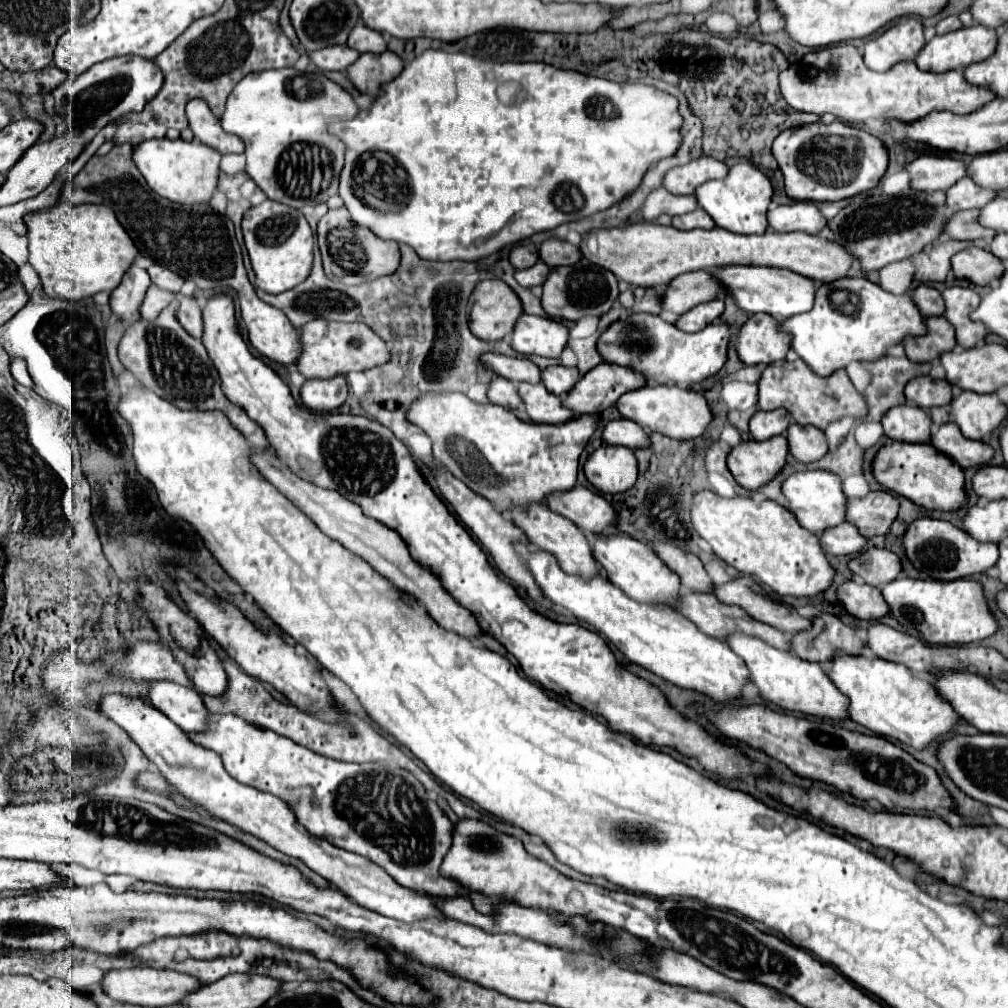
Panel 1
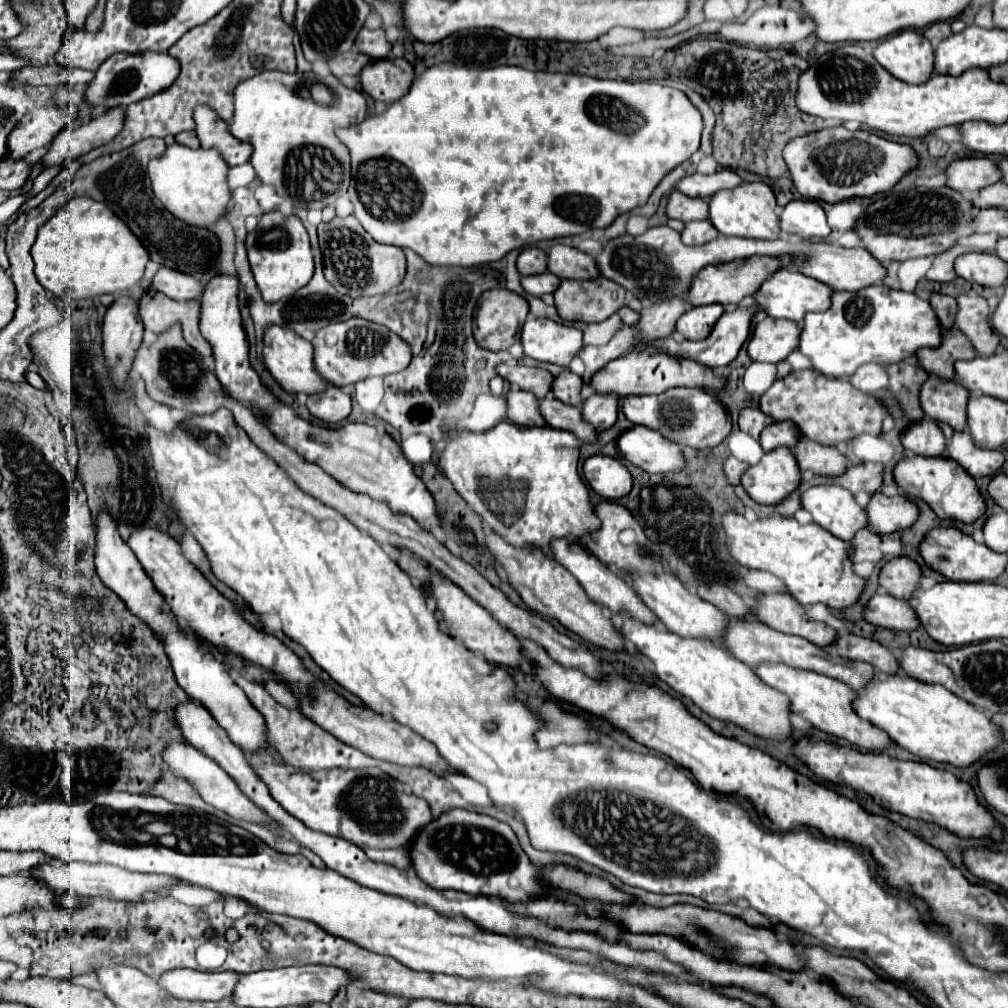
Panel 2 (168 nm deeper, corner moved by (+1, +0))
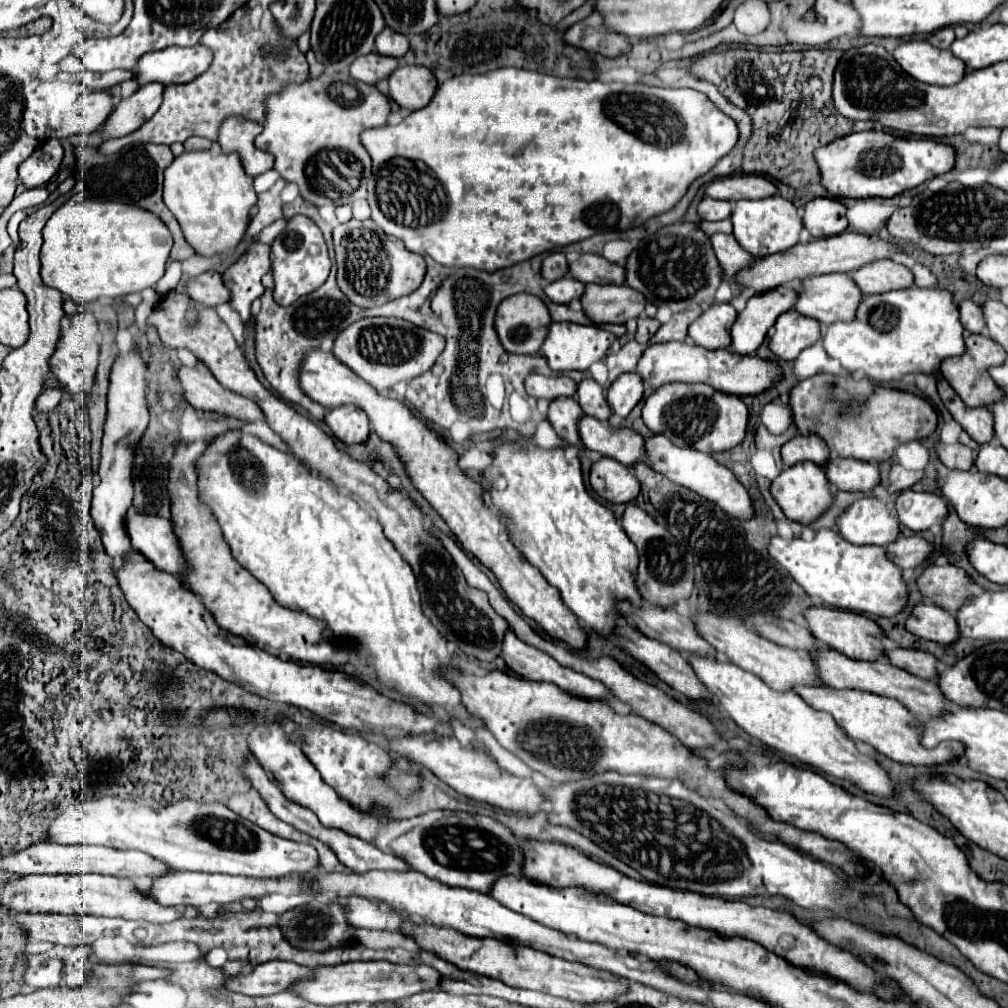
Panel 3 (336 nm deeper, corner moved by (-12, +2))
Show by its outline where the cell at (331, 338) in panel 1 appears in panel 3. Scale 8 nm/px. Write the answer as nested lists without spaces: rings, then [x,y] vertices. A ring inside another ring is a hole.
[[[364,318],[342,330],[334,342],[334,356],[354,370],[362,380],[372,384],[378,392],[390,390],[398,382],[408,382],[430,370],[436,356],[442,354],[446,340],[430,330],[418,328],[400,318]],[[362,332],[362,350],[360,350]]]

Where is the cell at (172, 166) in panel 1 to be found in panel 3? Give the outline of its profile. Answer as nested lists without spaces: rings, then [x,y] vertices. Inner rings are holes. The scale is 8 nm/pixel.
[[[210,150],[182,152],[164,170],[164,204],[176,216],[194,252],[210,258],[226,254],[242,242],[250,222],[250,210],[256,204],[256,192],[238,154],[216,154]]]

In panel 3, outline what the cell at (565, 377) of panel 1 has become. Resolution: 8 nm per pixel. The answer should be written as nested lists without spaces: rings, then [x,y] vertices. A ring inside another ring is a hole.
[[[590,378],[582,380],[582,384],[578,384],[576,398],[586,416],[592,416],[596,420],[610,420],[612,408],[606,402],[604,388],[596,380],[590,380]]]

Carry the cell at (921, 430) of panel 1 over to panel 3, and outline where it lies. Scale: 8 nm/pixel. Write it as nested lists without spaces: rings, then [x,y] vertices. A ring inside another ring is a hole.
[[[936,444],[938,458],[948,470],[970,470],[974,466],[974,452],[964,444]]]

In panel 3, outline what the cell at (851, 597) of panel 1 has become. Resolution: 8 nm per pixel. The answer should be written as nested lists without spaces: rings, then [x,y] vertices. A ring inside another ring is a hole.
[[[918,604],[906,622],[906,630],[918,638],[950,646],[960,638],[958,622],[950,612],[934,604]]]

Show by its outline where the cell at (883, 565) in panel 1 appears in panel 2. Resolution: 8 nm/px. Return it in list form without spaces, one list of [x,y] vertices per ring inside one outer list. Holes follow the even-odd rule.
[[[899,556],[883,564],[879,572],[879,586],[883,586],[885,592],[895,598],[909,600],[911,592],[917,588],[919,576],[921,576],[919,566],[913,560]]]

